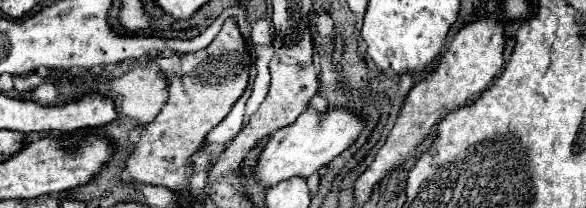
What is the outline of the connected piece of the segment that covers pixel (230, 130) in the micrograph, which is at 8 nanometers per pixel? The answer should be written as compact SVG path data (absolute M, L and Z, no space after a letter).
M247 86L247 90L243 92L243 96L235 102L235 106L231 108L231 112L207 134L205 138L205 144L203 144L203 150L209 148L211 144L227 144L229 140L233 140L239 130L243 128L243 112L245 112L245 102L247 98L251 96L251 86Z

